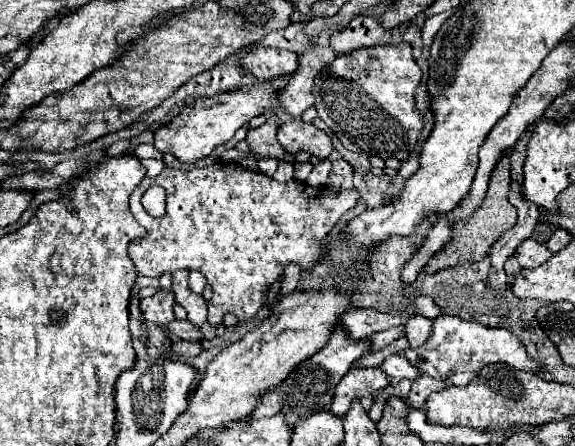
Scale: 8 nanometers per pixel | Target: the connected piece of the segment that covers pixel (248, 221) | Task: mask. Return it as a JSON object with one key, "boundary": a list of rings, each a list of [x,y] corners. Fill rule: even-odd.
{"boundary":[[[217,161],[215,165],[189,171],[165,167],[157,177],[145,177],[131,195],[131,213],[139,225],[147,229],[147,235],[129,245],[129,257],[133,259],[137,273],[145,277],[161,277],[163,273],[175,273],[179,269],[203,273],[213,289],[207,321],[213,327],[219,327],[223,315],[233,313],[239,319],[239,325],[247,325],[263,305],[265,287],[279,279],[287,263],[295,261],[301,269],[307,269],[319,261],[319,245],[333,225],[357,205],[357,199],[359,195],[353,189],[333,193],[329,187],[309,187],[299,181],[279,183],[263,173],[249,171],[239,163]],[[151,185],[161,185],[167,193],[167,213],[161,219],[151,217],[141,205],[141,197]]]}

